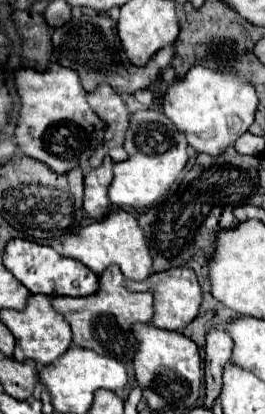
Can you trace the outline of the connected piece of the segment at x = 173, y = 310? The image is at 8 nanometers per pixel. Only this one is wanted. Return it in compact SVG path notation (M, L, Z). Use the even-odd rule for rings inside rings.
M184 265L174 267L174 269L166 269L160 273L152 273L144 281L126 281L126 289L128 287L142 287L142 289L132 289L132 291L150 291L154 295L152 325L156 325L160 329L170 329L170 331L184 329L198 315L198 307L202 301L198 277L192 269L188 269Z

